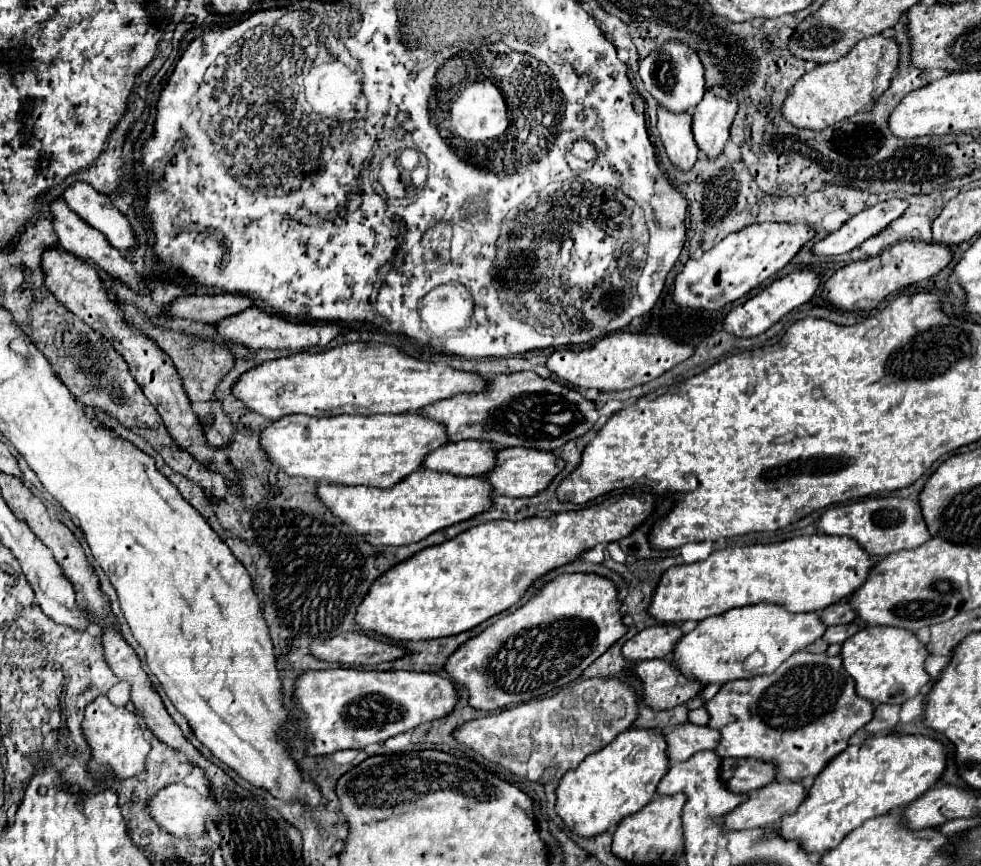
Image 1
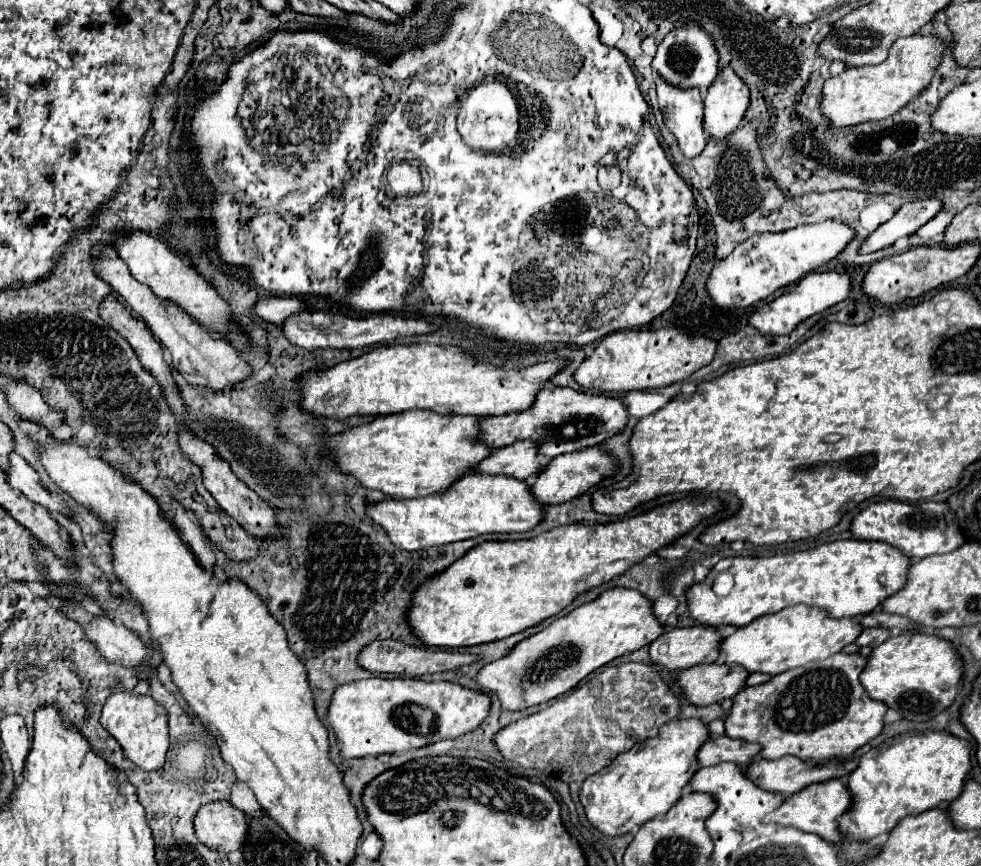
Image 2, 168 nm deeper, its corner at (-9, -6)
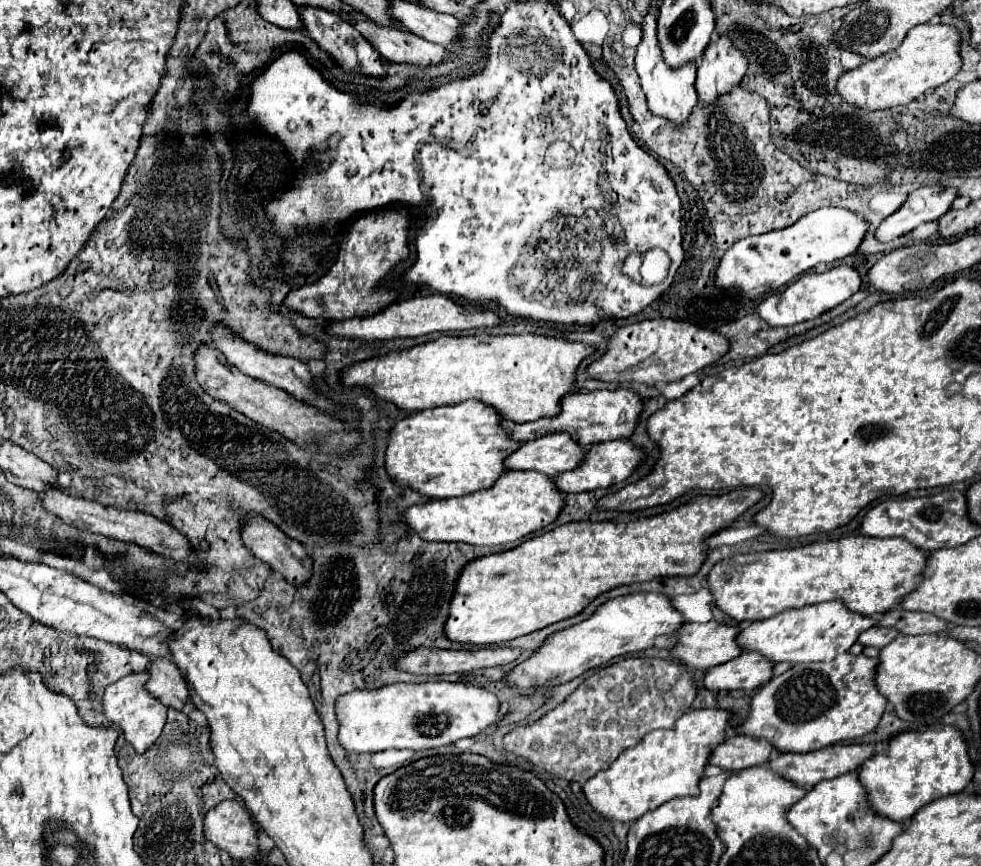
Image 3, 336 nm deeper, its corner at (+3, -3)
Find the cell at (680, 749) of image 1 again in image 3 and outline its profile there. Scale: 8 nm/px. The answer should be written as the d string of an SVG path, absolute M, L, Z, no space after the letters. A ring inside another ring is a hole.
M736 735L730 739L724 739L712 753L708 763L716 765L724 771L740 771L754 765L766 765L770 759L774 747L770 747L768 741Z

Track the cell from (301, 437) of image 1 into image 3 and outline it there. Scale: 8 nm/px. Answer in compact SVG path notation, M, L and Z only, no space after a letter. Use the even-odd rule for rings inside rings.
M464 401L458 405L450 405L450 407L434 407L426 411L416 411L400 419L388 433L388 447L384 453L386 473L400 487L412 489L430 499L458 497L458 495L474 493L478 489L486 489L500 477L502 471L506 471L506 467L502 465L502 459L510 455L510 451L522 445L522 441L512 441L498 427L500 419L502 417L494 413L492 407L480 401Z

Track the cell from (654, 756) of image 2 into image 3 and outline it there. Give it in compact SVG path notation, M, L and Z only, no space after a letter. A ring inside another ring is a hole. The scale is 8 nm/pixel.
M692 709L672 729L650 731L636 747L622 751L608 769L584 783L582 791L588 805L610 821L632 823L674 797L696 795L710 749L726 737L726 723L728 713L722 709Z

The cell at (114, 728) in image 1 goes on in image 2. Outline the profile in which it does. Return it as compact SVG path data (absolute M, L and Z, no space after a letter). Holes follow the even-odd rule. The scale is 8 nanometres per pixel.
M118 692L110 696L102 708L100 724L120 742L124 756L130 758L142 770L156 770L164 764L168 750L168 710L152 696L140 696L132 692Z

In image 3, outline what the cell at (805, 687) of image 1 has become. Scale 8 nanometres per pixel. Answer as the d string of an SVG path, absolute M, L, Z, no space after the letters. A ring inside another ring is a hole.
M840 653L828 663L798 663L754 691L748 715L736 731L770 741L778 753L808 753L860 739L876 729L886 709L886 699L874 685L876 663L876 659L852 653Z

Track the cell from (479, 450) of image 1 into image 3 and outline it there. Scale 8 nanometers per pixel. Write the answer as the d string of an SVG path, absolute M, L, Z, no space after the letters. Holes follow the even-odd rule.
M552 433L534 441L524 443L518 451L512 451L504 467L518 471L538 471L554 479L558 473L574 469L584 457L580 447L568 433Z

